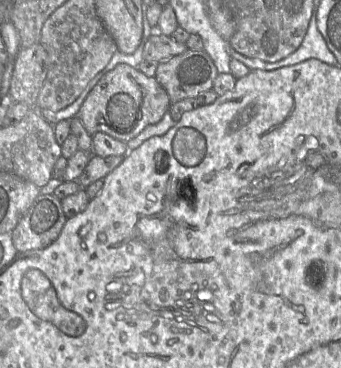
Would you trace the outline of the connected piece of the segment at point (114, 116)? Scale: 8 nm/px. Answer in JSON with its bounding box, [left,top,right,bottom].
[76,63,171,143]

